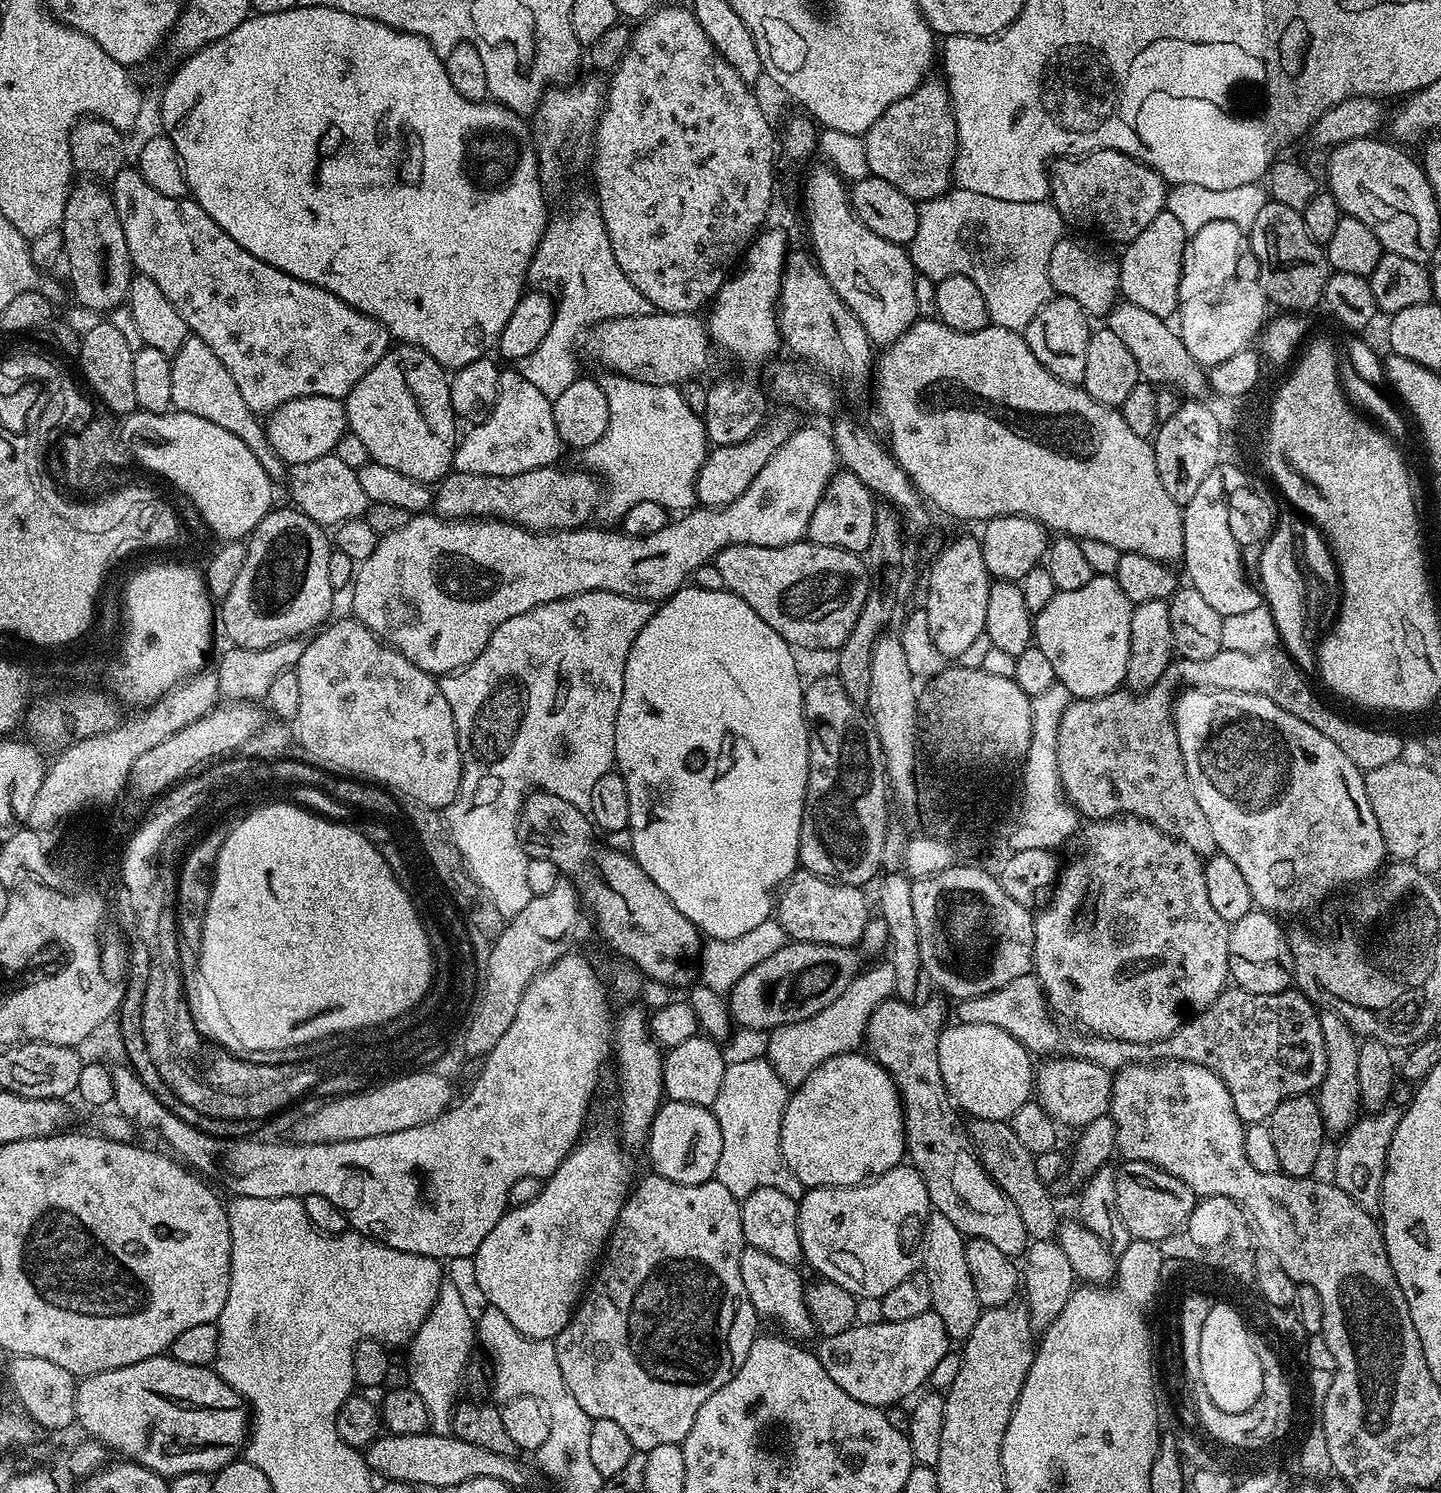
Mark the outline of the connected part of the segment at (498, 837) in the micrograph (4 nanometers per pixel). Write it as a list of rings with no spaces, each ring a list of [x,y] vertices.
[[[579,592],[576,596],[565,596],[562,600],[555,600],[549,604],[543,604],[537,608],[531,608],[526,614],[518,614],[498,630],[490,638],[490,642],[470,662],[458,672],[449,672],[448,675],[439,677],[438,683],[442,694],[446,694],[446,702],[450,702],[450,710],[454,714],[454,726],[458,734],[458,750],[462,762],[463,774],[460,775],[460,790],[456,793],[452,803],[446,809],[446,831],[452,841],[452,845],[460,851],[460,858],[467,868],[469,876],[475,880],[481,893],[505,916],[516,916],[520,910],[525,909],[526,904],[533,898],[530,886],[526,886],[526,866],[529,857],[522,850],[516,833],[516,823],[520,817],[520,808],[524,804],[524,797],[533,790],[549,792],[574,806],[578,811],[587,814],[590,810],[590,793],[593,792],[598,778],[602,774],[613,771],[616,751],[614,750],[614,726],[618,722],[618,706],[622,706],[622,686],[626,674],[626,658],[630,654],[630,646],[634,638],[646,626],[648,619],[654,611],[653,601],[635,600],[622,594],[613,592]]]

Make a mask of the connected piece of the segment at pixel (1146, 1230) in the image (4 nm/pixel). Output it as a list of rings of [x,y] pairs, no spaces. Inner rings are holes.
[[[1130,1160],[1124,1169],[1116,1172],[1116,1202],[1114,1211],[1124,1223],[1129,1237],[1136,1242],[1164,1242],[1167,1236],[1175,1237],[1187,1224],[1197,1202],[1196,1193],[1178,1178],[1166,1174],[1152,1164]]]

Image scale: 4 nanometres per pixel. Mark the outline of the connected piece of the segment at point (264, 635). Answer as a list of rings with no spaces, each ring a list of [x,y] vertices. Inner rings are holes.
[[[292,506],[287,507],[277,507],[268,512],[266,518],[262,518],[262,522],[258,522],[256,529],[247,537],[246,562],[242,562],[230,594],[226,594],[219,605],[219,623],[220,620],[224,623],[225,634],[237,648],[262,650],[278,642],[307,637],[333,615],[331,612],[334,590],[330,586],[330,554],[334,548],[330,543],[329,533],[327,536],[324,533],[327,531],[312,521],[306,513]]]

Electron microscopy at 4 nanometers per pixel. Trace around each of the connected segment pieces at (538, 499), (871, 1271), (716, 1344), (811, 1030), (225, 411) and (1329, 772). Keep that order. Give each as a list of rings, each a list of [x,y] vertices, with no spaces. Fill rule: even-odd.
[[[549,466],[513,476],[448,473],[434,488],[434,512],[444,520],[491,518],[517,524],[529,532],[566,532],[585,527],[602,504],[602,484],[593,473]]]
[[[901,1162],[886,1170],[881,1176],[877,1176],[863,1184],[858,1184],[850,1188],[808,1188],[804,1197],[798,1201],[800,1213],[798,1214],[798,1230],[800,1231],[800,1241],[804,1251],[803,1259],[808,1260],[810,1267],[816,1271],[817,1277],[834,1282],[842,1286],[842,1290],[850,1290],[850,1294],[857,1298],[880,1298],[887,1292],[898,1286],[902,1278],[912,1275],[922,1264],[922,1245],[924,1243],[924,1224],[928,1221],[930,1213],[933,1211],[932,1203],[926,1190],[926,1182],[920,1177],[920,1171],[912,1167],[911,1163]]]
[[[655,1174],[648,1177],[640,1185],[631,1189],[630,1195],[624,1201],[620,1217],[612,1230],[611,1237],[606,1245],[606,1251],[577,1303],[568,1324],[563,1328],[554,1341],[558,1370],[562,1370],[562,1378],[566,1378],[566,1386],[570,1394],[578,1401],[578,1406],[586,1410],[586,1414],[593,1420],[610,1418],[610,1422],[618,1422],[624,1433],[630,1437],[633,1449],[648,1452],[654,1446],[683,1445],[686,1434],[690,1434],[690,1426],[694,1426],[694,1418],[698,1418],[698,1410],[714,1390],[726,1386],[733,1372],[750,1354],[750,1346],[758,1338],[756,1323],[758,1317],[750,1298],[746,1294],[746,1286],[742,1282],[740,1269],[740,1255],[746,1246],[742,1234],[742,1218],[740,1217],[741,1201],[722,1182],[715,1178],[701,1184],[679,1184],[670,1182],[666,1178]]]
[[[890,962],[883,963],[857,972],[843,994],[834,998],[830,1006],[818,1010],[818,1014],[802,1022],[781,1024],[771,1029],[766,1059],[781,1082],[789,1086],[798,1085],[822,1062],[859,1049],[865,1043],[870,1014],[874,1014],[880,1003],[896,991],[894,966]]]
[[[189,335],[188,341],[171,357],[172,373],[170,374],[170,394],[172,395],[172,408],[177,412],[198,414],[198,418],[206,418],[206,422],[214,422],[214,426],[222,426],[222,430],[230,430],[234,438],[242,438],[246,446],[250,446],[250,454],[262,462],[262,470],[273,482],[285,479],[286,465],[268,441],[268,433],[261,417],[242,398],[242,390],[230,378],[230,370],[222,366],[218,354],[202,342],[202,338]]]
[[[1192,686],[1177,695],[1174,715],[1178,742],[1182,746],[1186,774],[1194,798],[1198,801],[1198,806],[1202,806],[1202,814],[1206,814],[1210,821],[1210,831],[1214,833],[1219,855],[1230,858],[1230,862],[1238,866],[1242,878],[1246,878],[1246,886],[1250,886],[1252,903],[1257,909],[1271,912],[1277,918],[1300,916],[1303,912],[1318,907],[1331,892],[1336,892],[1347,884],[1356,884],[1359,880],[1371,881],[1381,871],[1386,853],[1382,830],[1378,830],[1378,818],[1374,818],[1374,810],[1370,810],[1370,798],[1366,798],[1364,772],[1356,768],[1354,762],[1350,762],[1350,758],[1346,758],[1346,754],[1342,754],[1342,750],[1338,750],[1338,746],[1330,742],[1330,738],[1326,738],[1326,734],[1318,734],[1318,730],[1302,722],[1302,718],[1294,718],[1294,714],[1282,710],[1282,706],[1270,702],[1270,698],[1249,692],[1218,692]]]

